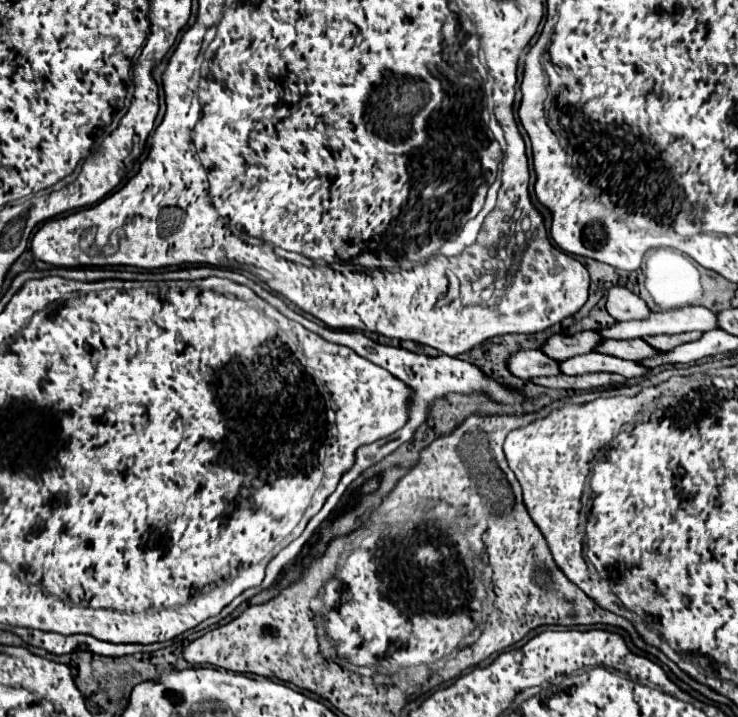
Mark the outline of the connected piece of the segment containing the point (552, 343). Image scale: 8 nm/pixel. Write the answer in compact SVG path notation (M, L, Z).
M582 330L576 334L552 334L542 344L542 352L560 362L576 354L588 354L590 350L594 350L594 344L598 344L600 338L602 336L592 330Z

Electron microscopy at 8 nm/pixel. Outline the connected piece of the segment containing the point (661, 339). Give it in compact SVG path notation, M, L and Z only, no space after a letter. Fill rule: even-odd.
M686 332L686 334L662 334L662 336L646 336L644 340L660 350L660 352L668 352L672 348L676 348L676 344L684 344L684 342L694 342L700 338L700 332Z

